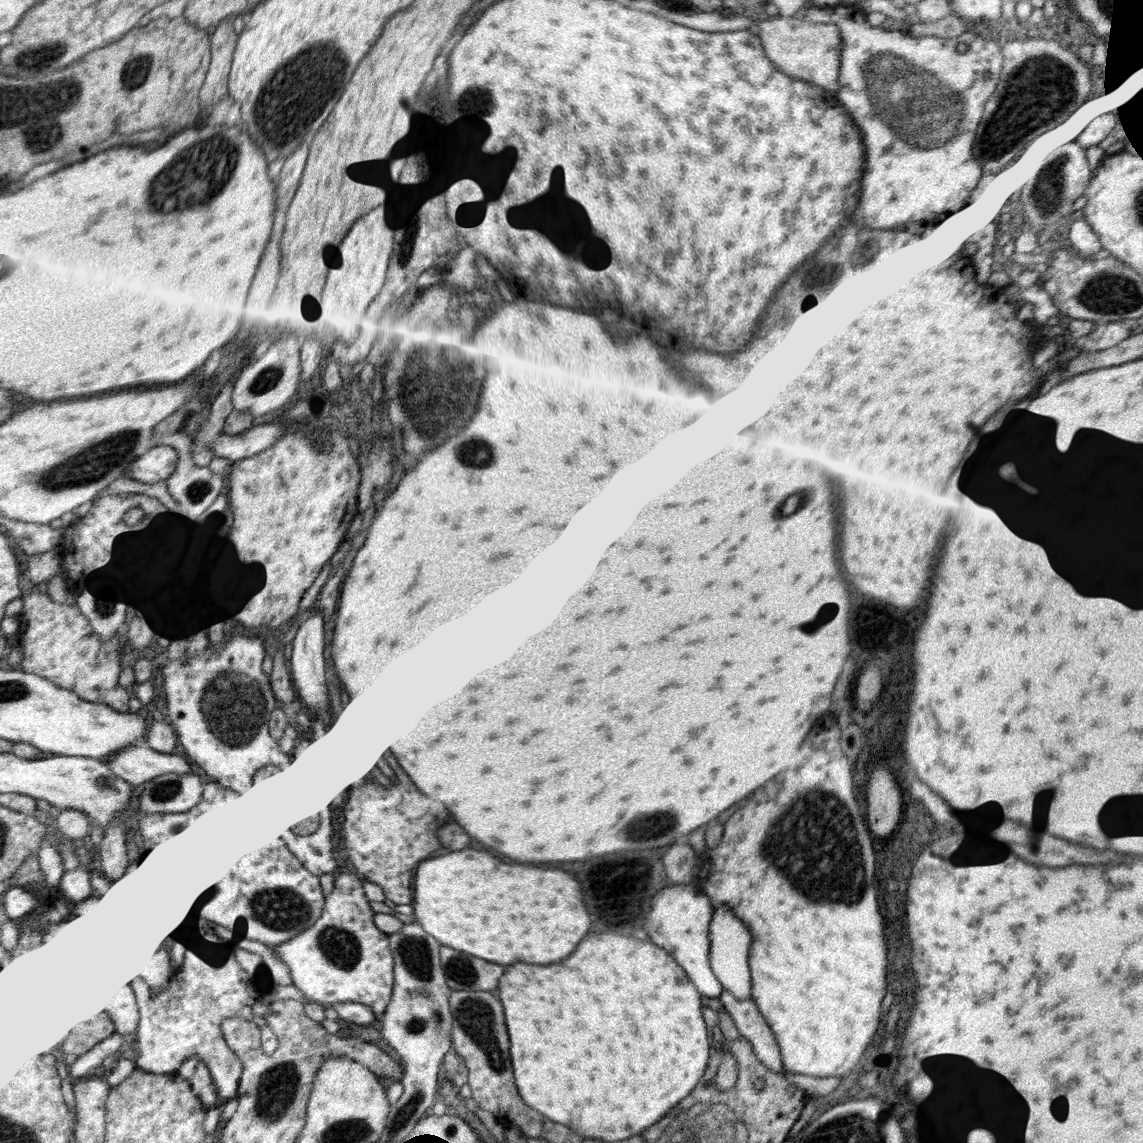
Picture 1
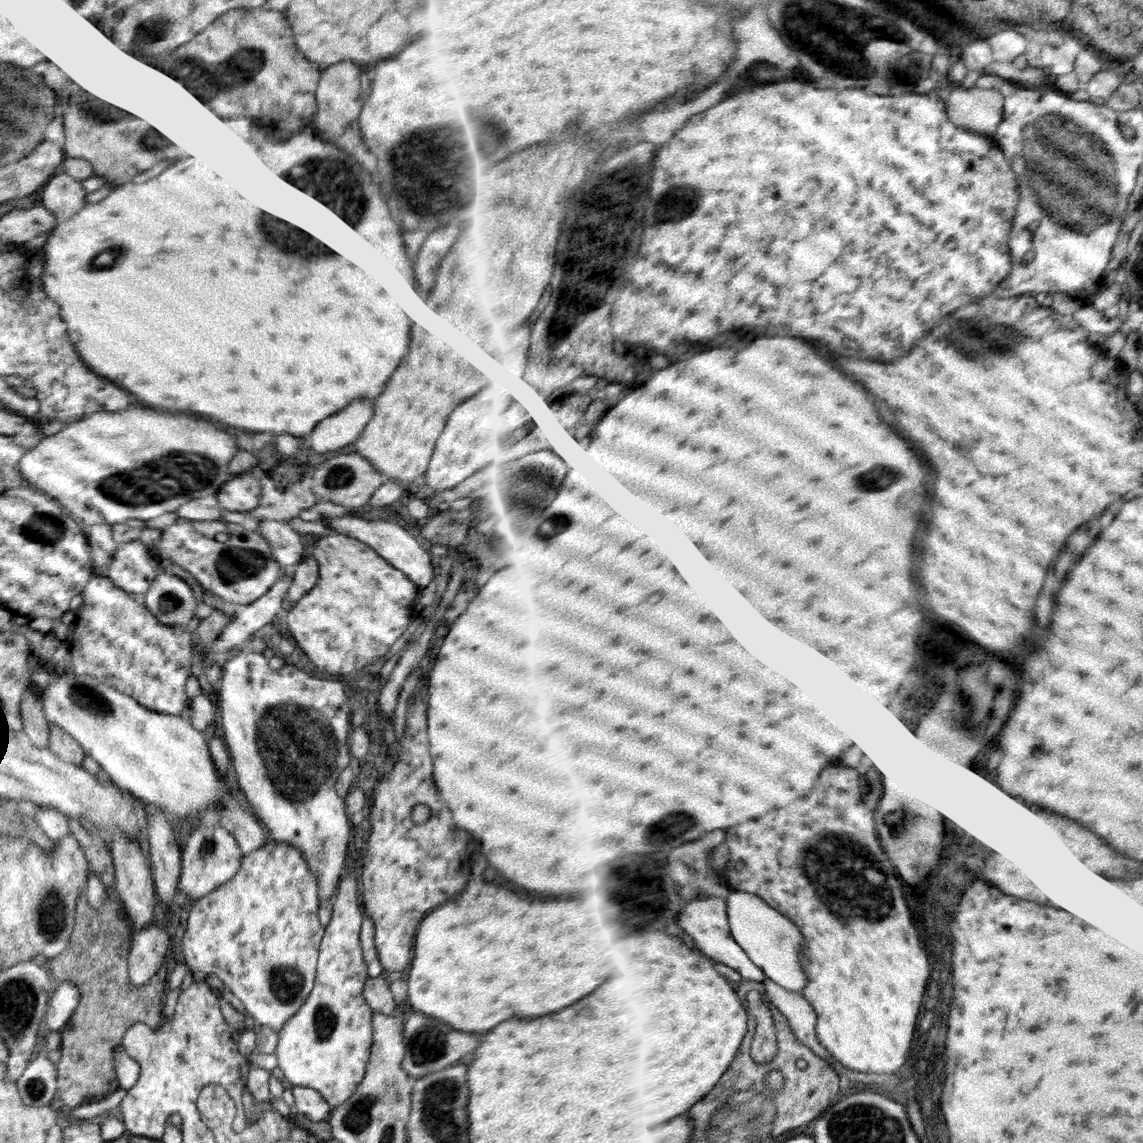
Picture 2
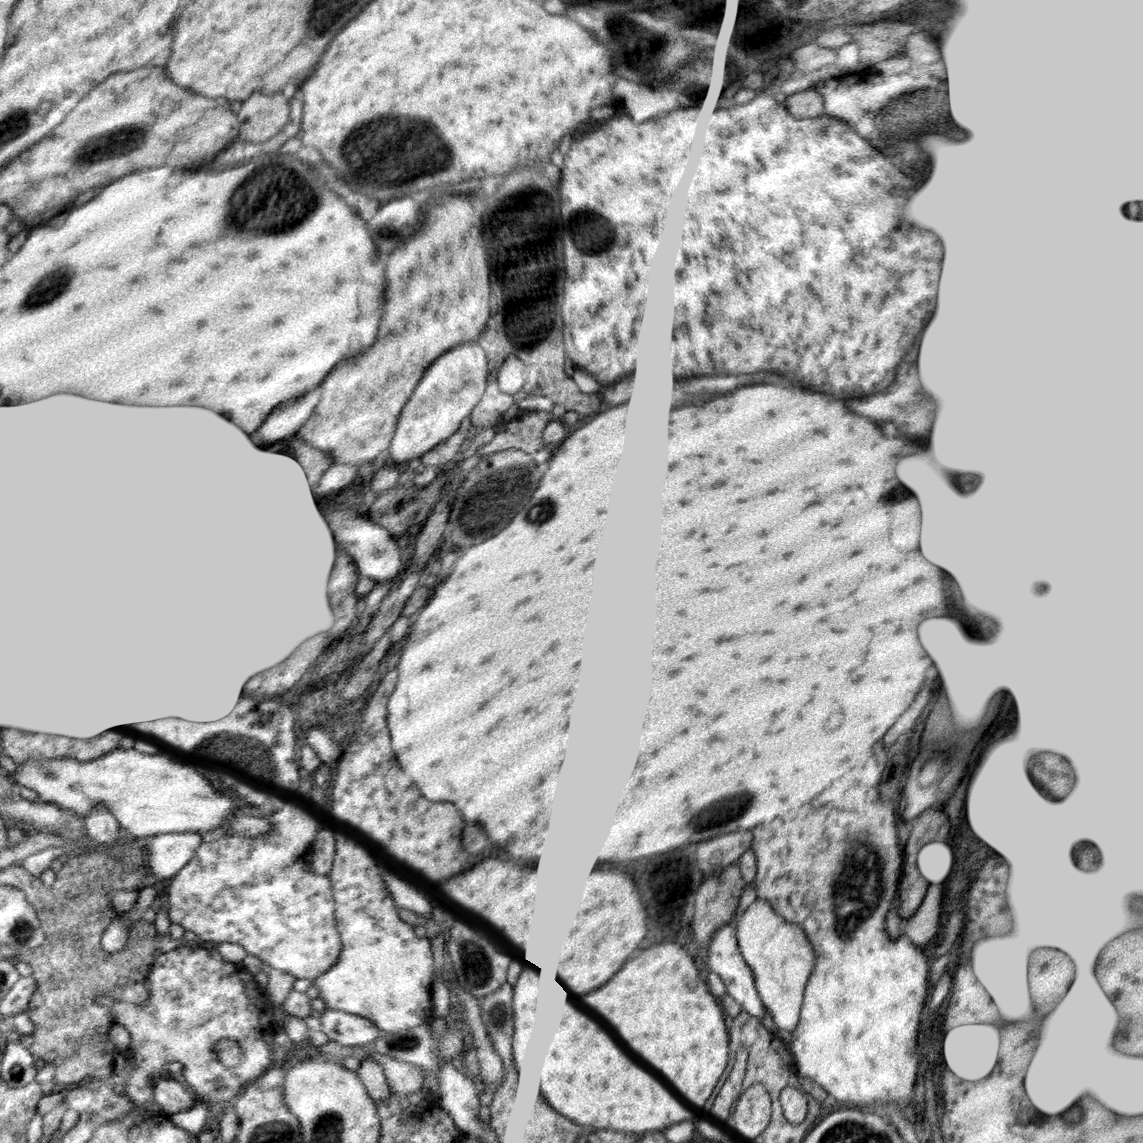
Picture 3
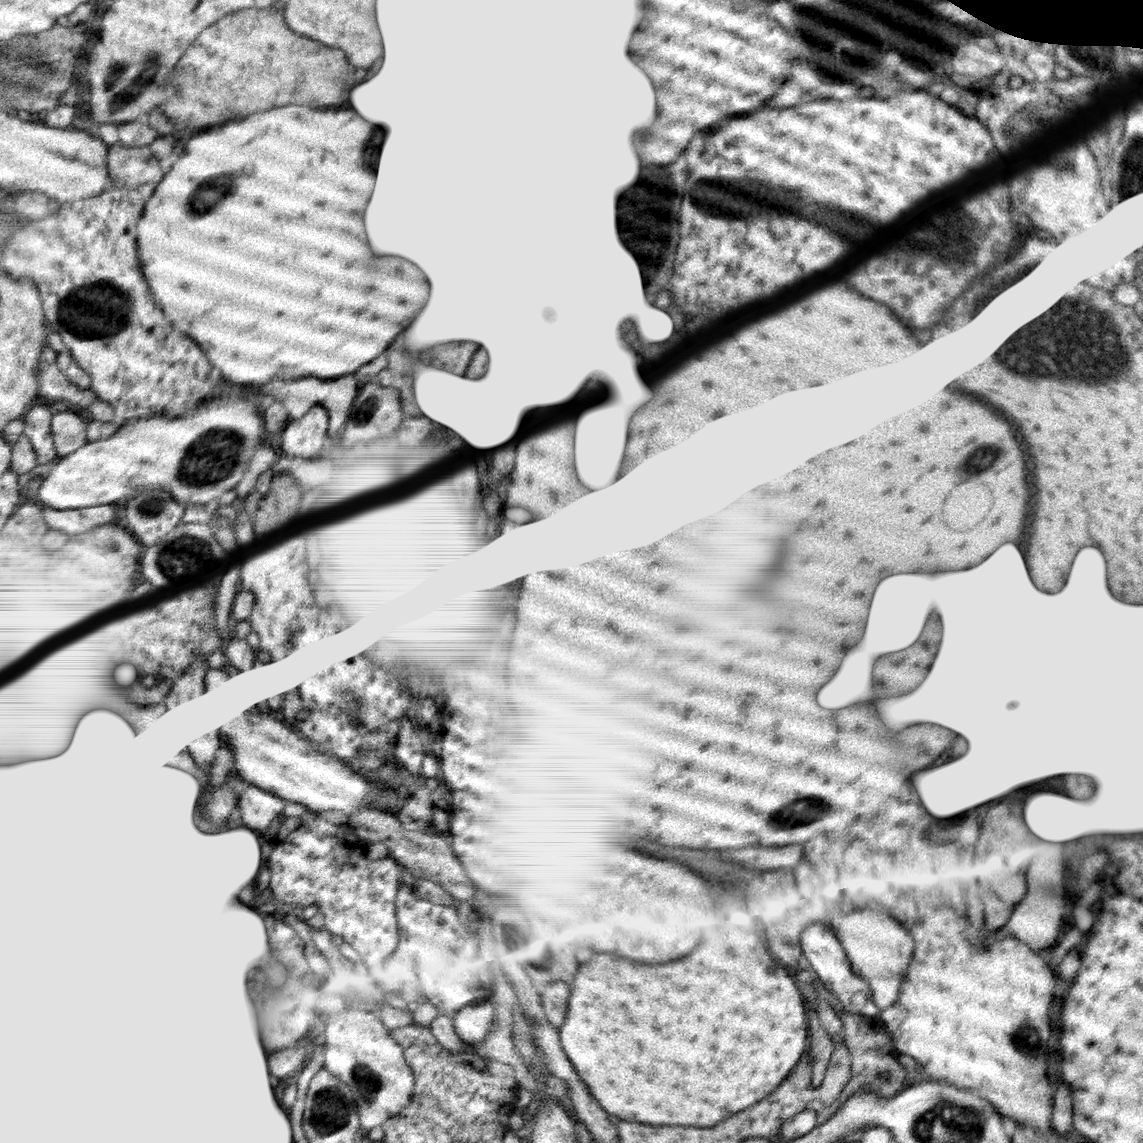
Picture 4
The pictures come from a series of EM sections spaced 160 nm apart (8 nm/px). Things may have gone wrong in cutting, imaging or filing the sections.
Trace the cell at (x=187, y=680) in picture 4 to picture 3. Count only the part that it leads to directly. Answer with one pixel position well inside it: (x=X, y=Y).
(x=102, y=826)

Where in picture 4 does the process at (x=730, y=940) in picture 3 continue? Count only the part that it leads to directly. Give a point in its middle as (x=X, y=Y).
(x=819, y=947)

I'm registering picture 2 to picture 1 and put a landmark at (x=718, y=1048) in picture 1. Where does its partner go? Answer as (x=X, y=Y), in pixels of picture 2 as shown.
(x=759, y=1025)

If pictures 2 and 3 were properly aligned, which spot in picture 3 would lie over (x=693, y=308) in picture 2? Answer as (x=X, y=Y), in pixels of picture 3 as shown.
(x=620, y=352)

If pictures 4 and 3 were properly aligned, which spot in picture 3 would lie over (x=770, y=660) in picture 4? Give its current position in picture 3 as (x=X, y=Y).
(x=731, y=660)

